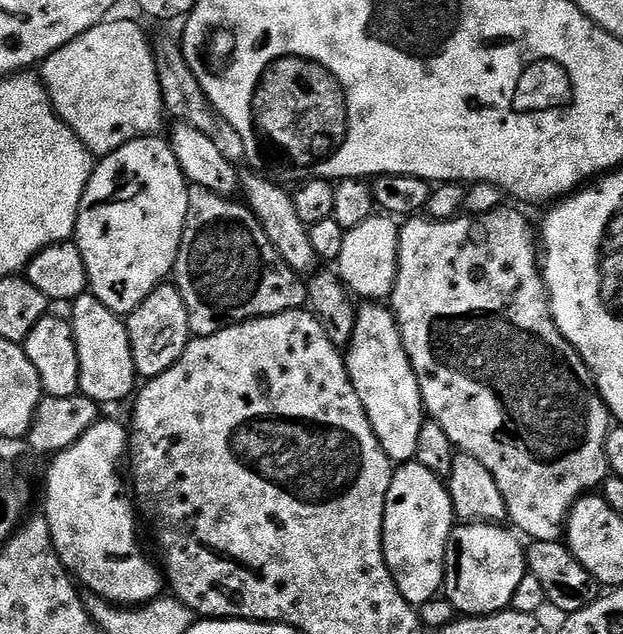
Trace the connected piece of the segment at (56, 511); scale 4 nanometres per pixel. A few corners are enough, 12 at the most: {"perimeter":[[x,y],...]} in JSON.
{"perimeter":[[99,419],[56,454],[43,516],[63,567],[110,605],[162,596]]}

